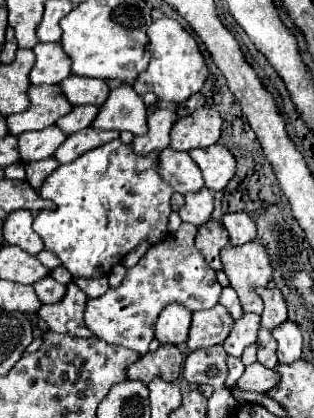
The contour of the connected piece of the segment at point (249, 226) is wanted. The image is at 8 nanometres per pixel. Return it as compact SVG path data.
M230 212L222 216L222 224L230 234L232 246L242 246L256 238L256 224L246 212Z

